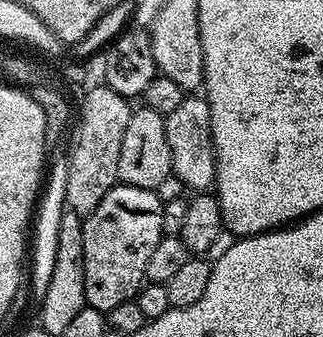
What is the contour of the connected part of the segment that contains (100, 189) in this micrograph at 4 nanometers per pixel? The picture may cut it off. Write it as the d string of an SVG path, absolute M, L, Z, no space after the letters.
M103 84L84 94L85 102L81 105L81 122L77 125L77 142L73 150L68 150L69 170L67 171L65 204L68 212L78 213L82 219L89 216L103 203L103 195L111 191L118 184L117 172L119 171L119 147L123 147L123 131L127 131L127 119L131 112L131 105L126 98L120 97L114 89Z

